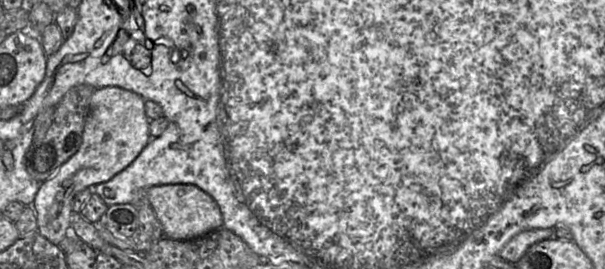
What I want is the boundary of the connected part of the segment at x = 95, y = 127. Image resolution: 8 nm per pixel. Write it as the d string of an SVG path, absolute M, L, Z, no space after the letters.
M116 86L99 88L92 94L78 151L62 164L52 177L40 184L31 205L37 216L38 231L53 244L59 245L67 235L71 225L74 196L88 187L110 180L128 167L150 142L150 119L145 113L144 103L145 99L137 93Z

